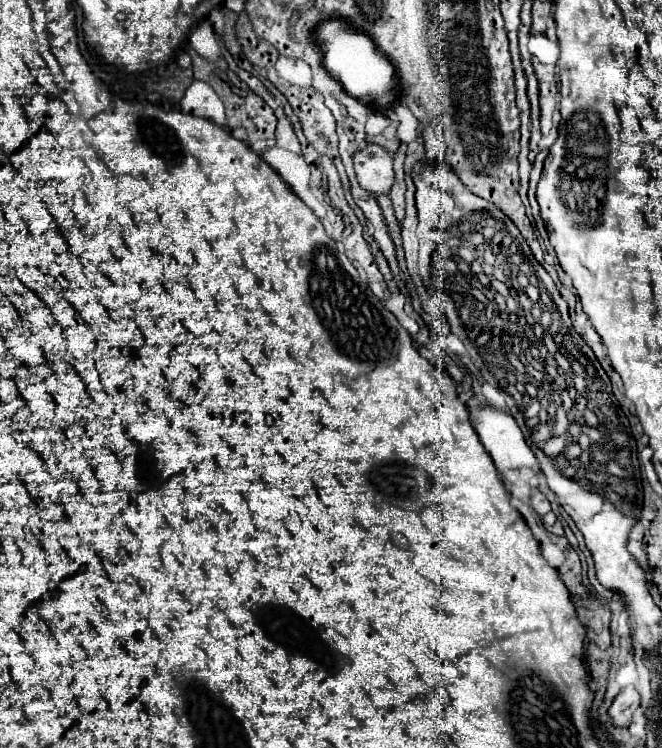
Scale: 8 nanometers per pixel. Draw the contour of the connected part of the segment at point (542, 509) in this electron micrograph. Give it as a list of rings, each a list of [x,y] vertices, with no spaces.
[[[539,490],[533,492],[533,496],[531,496],[531,506],[533,506],[533,510],[535,510],[539,516],[545,516],[545,514],[551,510],[549,500],[547,500]]]

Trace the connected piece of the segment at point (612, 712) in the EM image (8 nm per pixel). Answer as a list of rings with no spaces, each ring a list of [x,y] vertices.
[[[627,686],[623,688],[617,698],[613,700],[611,708],[609,708],[609,716],[611,716],[611,722],[615,728],[625,728],[629,726],[631,718],[633,718],[633,712],[639,708],[641,704],[641,698],[637,694],[637,690],[633,686]]]

